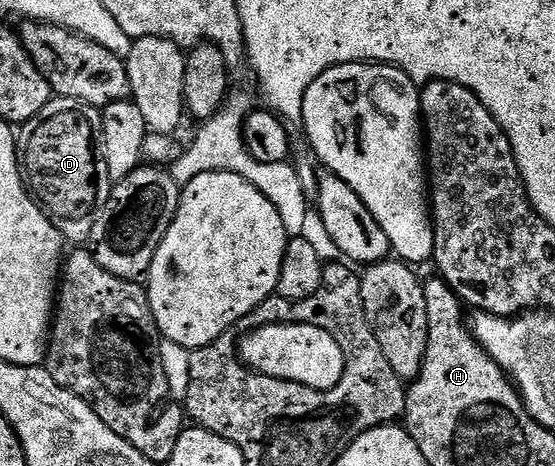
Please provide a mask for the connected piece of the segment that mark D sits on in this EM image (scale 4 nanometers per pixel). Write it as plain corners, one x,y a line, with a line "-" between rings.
54,97
16,136
16,156
28,191
44,215
72,245
91,240
96,217
110,197
114,180
106,169
102,111
82,101

